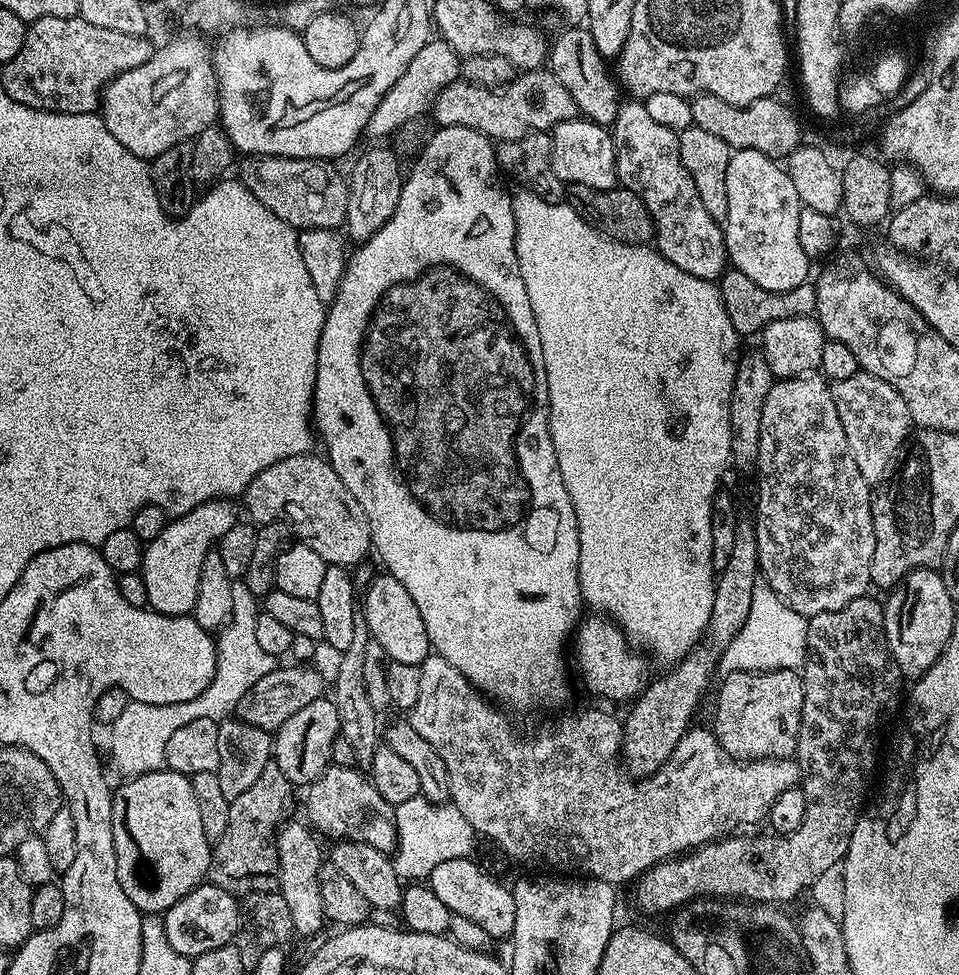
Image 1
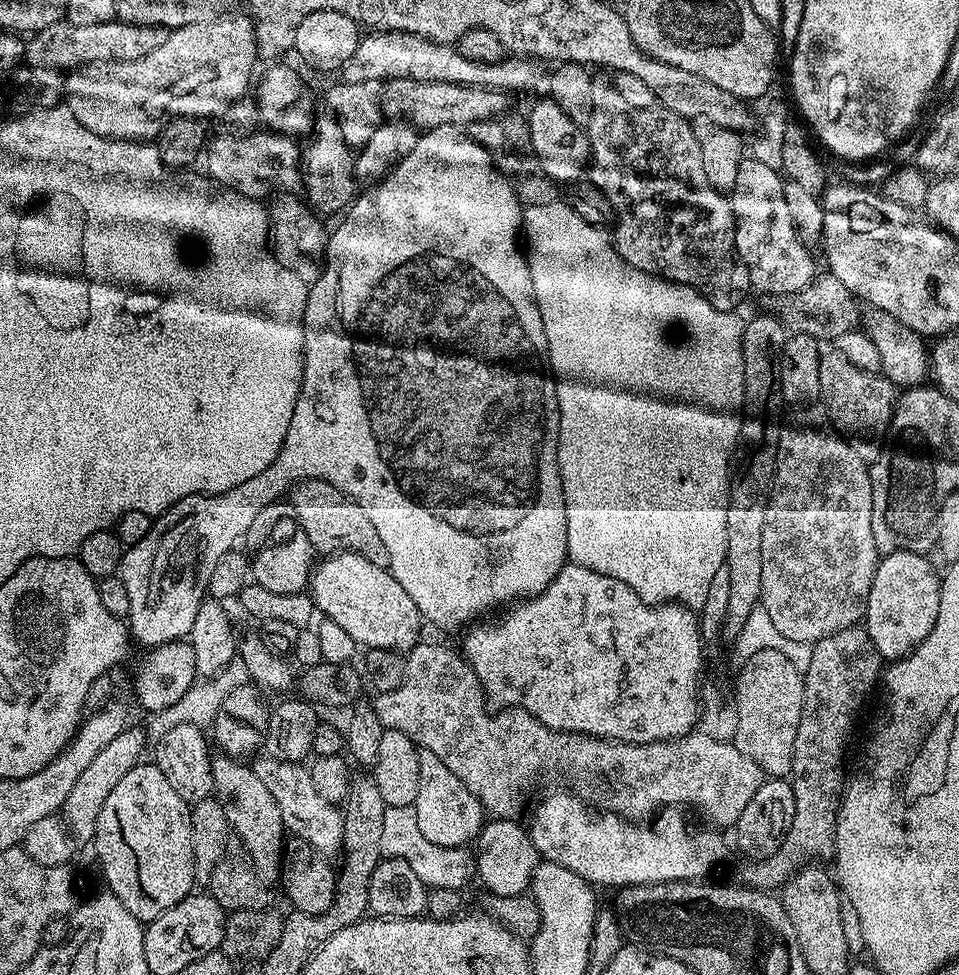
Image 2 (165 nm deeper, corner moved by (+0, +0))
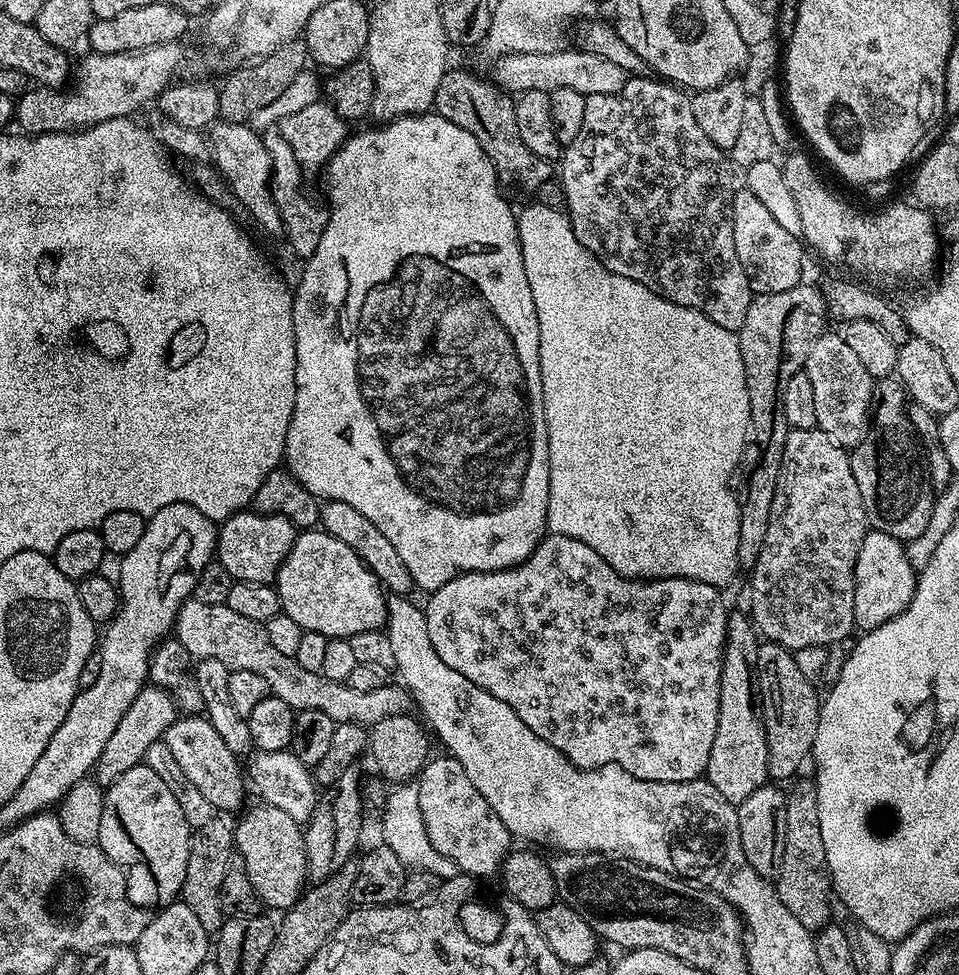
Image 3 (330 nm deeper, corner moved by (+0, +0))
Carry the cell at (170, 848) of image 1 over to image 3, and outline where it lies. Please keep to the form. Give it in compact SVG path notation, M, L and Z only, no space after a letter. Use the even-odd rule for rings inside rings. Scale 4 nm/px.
M145 762L126 770L112 784L107 785L102 806L102 827L98 830L100 849L119 868L124 869L124 881L130 902L134 906L149 910L159 910L173 903L183 893L186 882L186 866L192 849L192 829L178 806L178 798L170 794L170 786L150 770Z

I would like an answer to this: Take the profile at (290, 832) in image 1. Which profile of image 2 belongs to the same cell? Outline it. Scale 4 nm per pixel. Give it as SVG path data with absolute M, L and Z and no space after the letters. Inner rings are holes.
M223 754L213 755L212 777L214 799L226 810L228 827L235 835L236 832L240 835L245 848L243 851L256 867L256 872L269 882L279 881L282 876L286 829L282 814L278 814L278 802L274 802L270 790L266 790L266 785L262 783L262 778L258 778L252 767L239 759Z

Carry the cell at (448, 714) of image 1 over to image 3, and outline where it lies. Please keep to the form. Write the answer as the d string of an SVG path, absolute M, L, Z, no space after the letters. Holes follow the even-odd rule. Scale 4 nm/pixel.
M190 598L176 616L174 636L180 639L179 647L196 660L217 660L233 672L250 670L266 678L271 695L282 698L282 702L289 704L293 710L322 710L322 714L327 714L337 724L354 722L371 726L382 718L405 711L410 704L407 691L396 682L386 683L378 690L363 692L354 690L346 682L302 670L295 656L287 656L270 646L270 638L263 624L242 618L242 614L234 614L227 604L207 604Z

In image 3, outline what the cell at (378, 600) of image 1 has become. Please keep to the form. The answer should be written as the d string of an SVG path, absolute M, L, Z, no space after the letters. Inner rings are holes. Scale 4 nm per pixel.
M304 530L299 533L288 559L282 562L274 587L283 615L294 618L306 632L317 632L329 638L347 638L362 634L362 630L383 629L388 623L388 602L380 579L374 575L363 558L354 554L346 542L338 542L323 530Z

